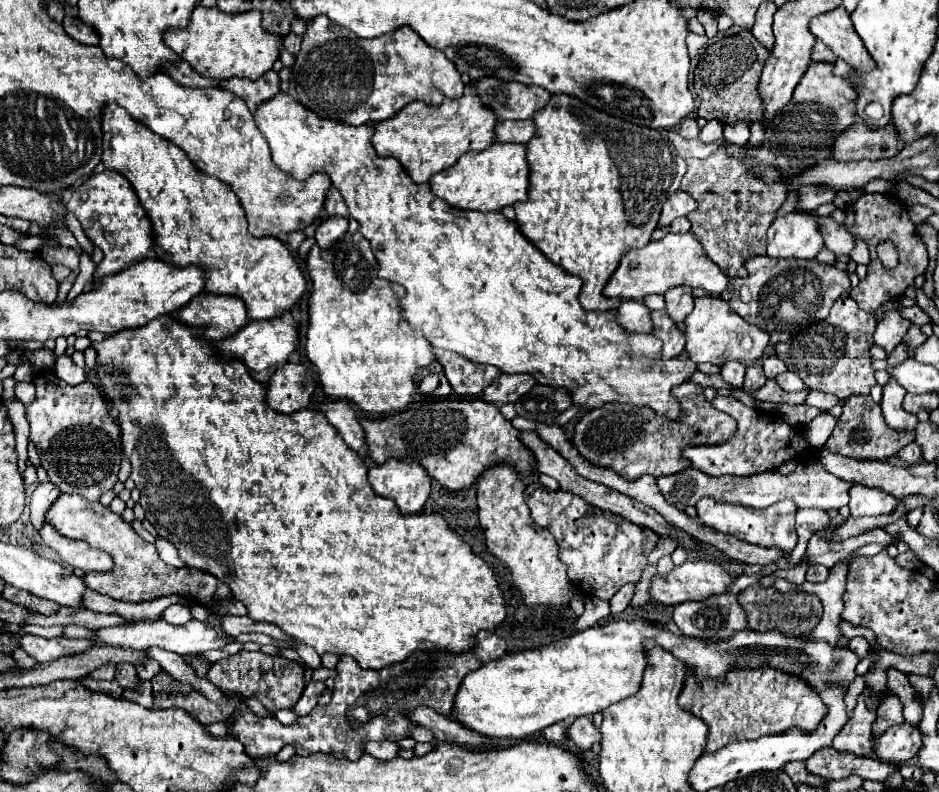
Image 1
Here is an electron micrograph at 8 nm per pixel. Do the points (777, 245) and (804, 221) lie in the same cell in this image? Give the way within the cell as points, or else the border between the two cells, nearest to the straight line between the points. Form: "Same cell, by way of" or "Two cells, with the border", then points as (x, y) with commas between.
Same cell, by way of (791, 242)

